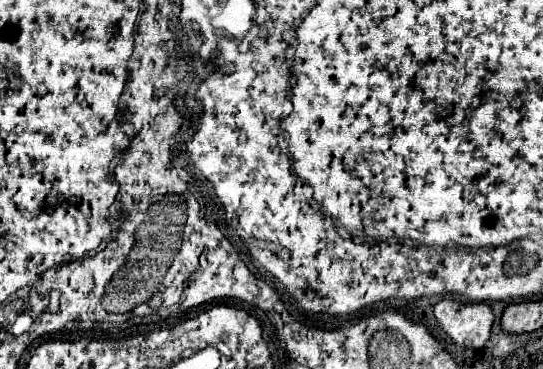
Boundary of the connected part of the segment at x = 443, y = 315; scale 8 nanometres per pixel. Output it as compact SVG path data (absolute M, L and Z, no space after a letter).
M449 298L437 302L435 318L457 346L475 350L481 350L485 346L489 340L491 324L495 320L493 310L487 302L461 304Z

